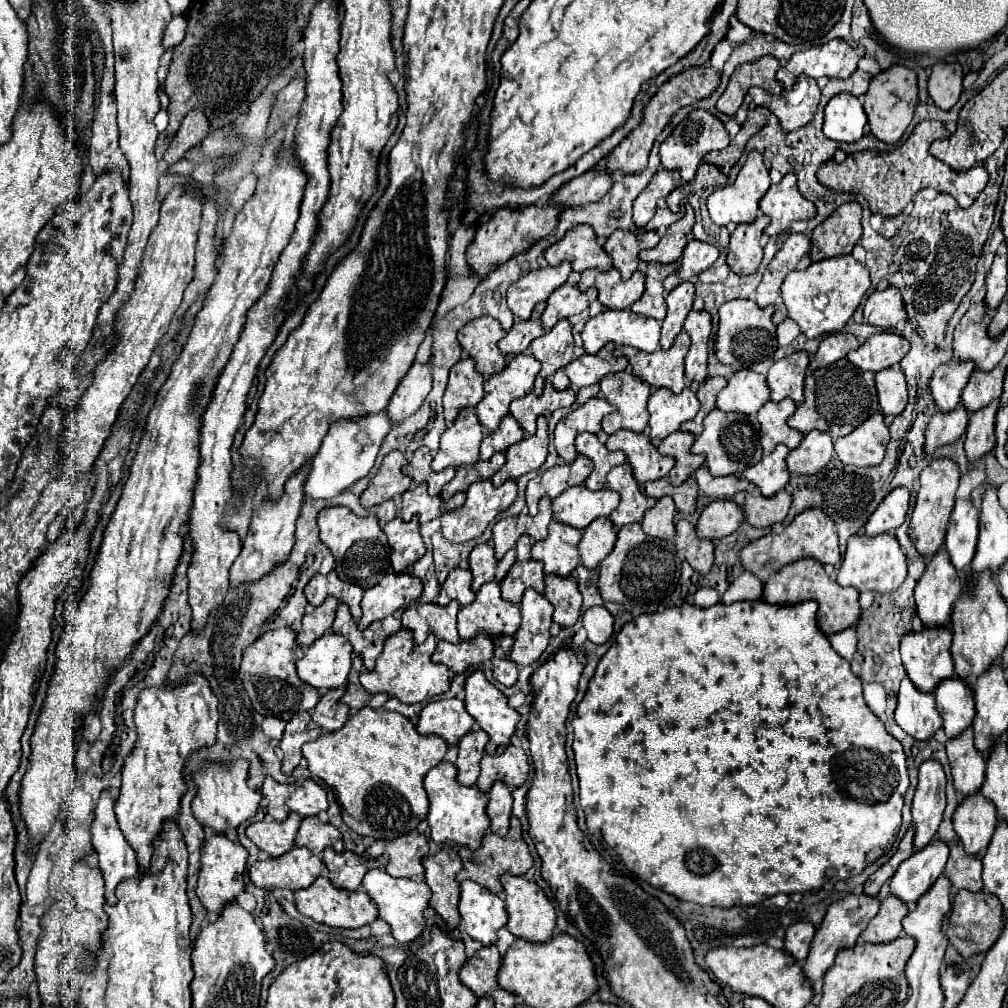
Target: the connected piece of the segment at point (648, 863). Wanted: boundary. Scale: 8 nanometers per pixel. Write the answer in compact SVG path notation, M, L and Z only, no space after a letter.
M740 601L740 603L732 603L732 605L722 605L716 603L712 607L696 607L690 603L682 603L680 607L670 607L664 613L650 613L650 615L638 615L636 619L628 621L620 633L616 635L612 647L602 655L594 677L590 679L588 685L588 693L582 699L582 703L578 705L576 717L572 721L574 727L574 755L576 755L576 769L578 769L578 779L580 779L580 803L582 809L586 813L586 823L588 829L592 833L600 831L602 839L606 841L606 845L610 847L612 855L622 861L630 871L634 871L640 879L648 881L652 887L658 887L682 901L692 901L698 905L718 905L718 907L734 907L734 905L754 905L760 903L765 898L774 897L776 893L806 893L812 889L822 887L824 883L836 883L842 879L848 879L852 873L862 873L864 867L868 867L870 863L874 863L880 855L884 855L892 843L896 841L896 831L900 829L902 817L902 805L904 805L904 793L908 789L908 773L906 773L906 757L902 751L902 745L898 739L894 739L886 729L884 723L868 709L864 697L862 697L862 683L860 679L852 673L850 663L842 657L838 657L838 653L834 653L830 641L826 639L826 635L818 629L816 625L816 601L804 601L804 603L796 603L796 605L770 605L766 601Z

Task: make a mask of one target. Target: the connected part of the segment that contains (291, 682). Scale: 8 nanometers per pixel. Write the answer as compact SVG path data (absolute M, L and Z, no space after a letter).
M276 629L264 633L250 647L244 649L244 659L240 665L240 679L248 691L254 709L262 717L278 717L288 721L296 711L312 711L320 701L320 691L304 683L296 675L296 661L302 657L302 649L296 643L296 633L292 629Z

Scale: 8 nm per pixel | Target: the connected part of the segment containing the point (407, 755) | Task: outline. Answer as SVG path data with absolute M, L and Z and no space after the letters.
M370 707L352 715L342 729L324 733L302 747L308 769L336 789L344 823L372 839L406 835L426 819L428 797L422 781L446 751L448 745L442 737L422 737L408 717Z

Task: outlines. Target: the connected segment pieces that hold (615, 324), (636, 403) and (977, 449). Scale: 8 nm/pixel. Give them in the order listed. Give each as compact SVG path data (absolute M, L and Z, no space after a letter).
M608 309L586 321L582 329L582 341L588 355L598 353L610 341L650 353L660 349L660 323L644 315L636 315L630 309Z
M630 371L610 373L600 381L600 393L610 401L616 411L602 419L602 429L612 435L620 429L642 433L648 425L648 397L650 387L646 381L638 381Z
M992 401L984 409L970 413L970 423L966 429L966 443L964 443L966 457L970 461L980 459L994 447L994 443L996 443L996 437L994 437L996 411L998 411L998 401Z

